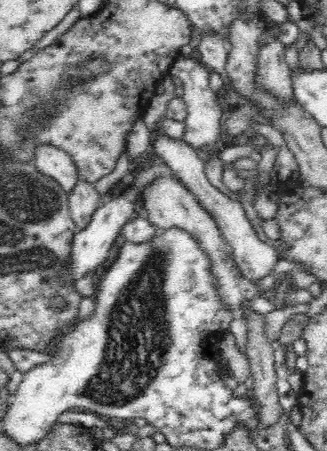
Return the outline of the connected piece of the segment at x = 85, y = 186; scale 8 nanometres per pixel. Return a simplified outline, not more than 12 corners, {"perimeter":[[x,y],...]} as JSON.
{"perimeter":[[77,176],[68,210],[83,228],[101,204],[94,183]]}

